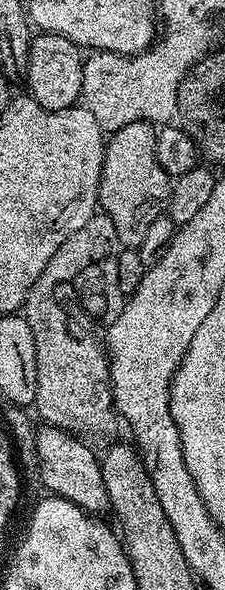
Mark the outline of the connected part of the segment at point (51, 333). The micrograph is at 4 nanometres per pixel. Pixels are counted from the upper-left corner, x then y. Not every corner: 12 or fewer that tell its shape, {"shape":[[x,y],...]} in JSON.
{"shape":[[103,213],[70,233],[22,308],[47,426],[106,438],[118,424],[105,348],[64,331],[66,255],[117,247]]}

